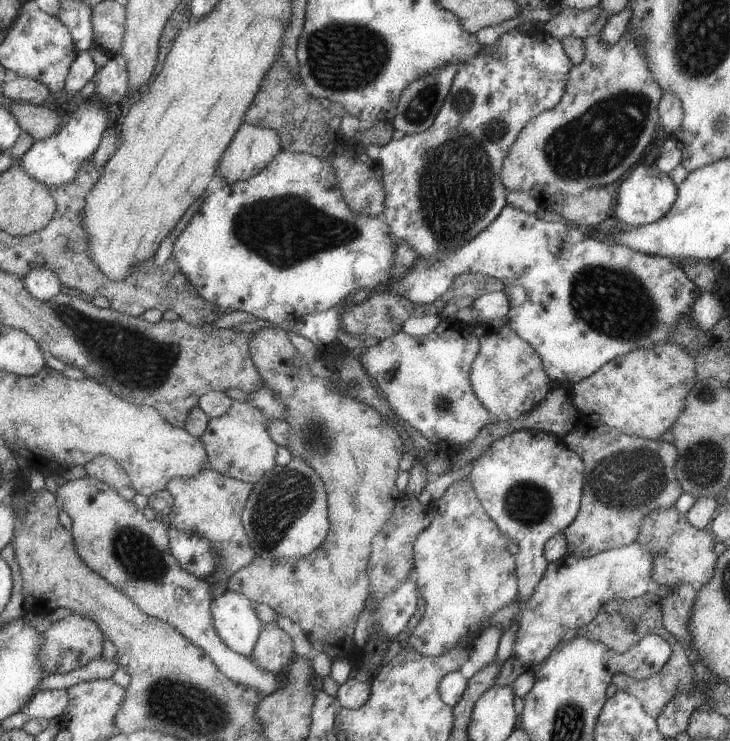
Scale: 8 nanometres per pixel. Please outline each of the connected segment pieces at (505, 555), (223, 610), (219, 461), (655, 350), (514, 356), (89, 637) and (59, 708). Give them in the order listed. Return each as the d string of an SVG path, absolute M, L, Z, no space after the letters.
M466 478L453 482L438 498L434 508L435 516L430 526L417 536L414 542L414 566L411 573L419 585L419 594L425 602L425 609L418 624L411 630L407 641L412 649L423 656L436 657L462 643L482 626L485 619L498 608L505 607L518 594L518 580L515 580L515 558L507 551L508 536L491 520L490 515L478 500L471 481Z
M225 591L210 600L215 632L233 651L249 657L261 635L261 621L255 612L255 601L242 593Z
M265 385L247 394L245 402L232 400L227 412L210 417L200 436L207 458L207 467L238 481L254 485L276 464L278 445L270 436L267 422L271 419L283 420L286 408L278 397Z
M667 342L663 345L635 349L617 355L598 368L593 375L571 384L568 388L570 399L577 409L579 420L601 423L615 427L628 435L657 440L665 430L670 430L674 426L675 419L681 415L685 407L686 396L690 394L697 381L694 370L695 362L697 362L695 356L677 343Z
M483 323L471 325L470 330L477 337L479 348L478 354L475 355L474 362L470 366L469 379L471 388L474 388L475 396L478 397L482 405L497 421L508 421L529 412L536 404L539 404L550 387L548 376L543 370L541 359L535 349L506 324L498 329Z
M75 614L50 623L43 634L42 651L39 651L38 659L43 671L47 671L48 674L68 673L90 663L94 658L100 656L101 642L104 639L102 631L95 621Z
M49 689L37 691L27 701L22 711L29 719L45 719L49 721L51 718L57 719L64 711L67 703L66 690Z

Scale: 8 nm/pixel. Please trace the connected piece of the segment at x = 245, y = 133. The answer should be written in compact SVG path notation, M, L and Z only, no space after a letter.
M241 123L219 163L219 176L225 184L250 179L281 150L280 138L273 129Z

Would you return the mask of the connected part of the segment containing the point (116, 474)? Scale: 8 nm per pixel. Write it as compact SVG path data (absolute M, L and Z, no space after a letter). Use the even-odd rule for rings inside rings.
M95 455L93 459L84 464L84 468L87 477L108 484L125 500L131 500L135 496L136 492L131 486L130 477L119 466L118 461L113 460L111 456Z

